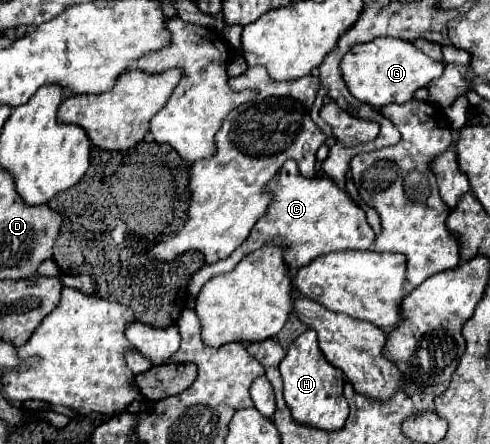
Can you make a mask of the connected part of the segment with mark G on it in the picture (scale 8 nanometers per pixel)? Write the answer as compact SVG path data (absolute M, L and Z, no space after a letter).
M377 38L365 44L355 44L339 62L341 76L349 88L349 92L373 106L383 108L385 104L405 104L413 98L413 92L427 86L431 80L443 74L443 64L431 60L411 42L399 38Z

